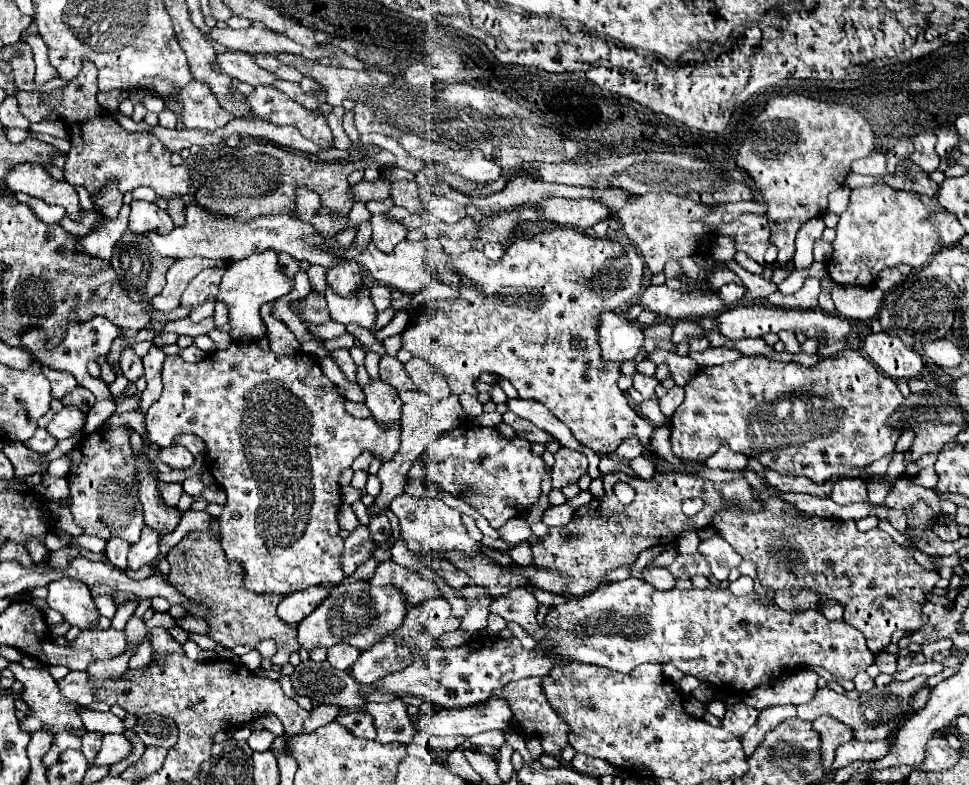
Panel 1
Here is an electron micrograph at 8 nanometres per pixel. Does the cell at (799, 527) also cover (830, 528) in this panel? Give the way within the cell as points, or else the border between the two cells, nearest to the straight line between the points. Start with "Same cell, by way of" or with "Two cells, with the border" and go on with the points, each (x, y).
Same cell, by way of (815, 535)

